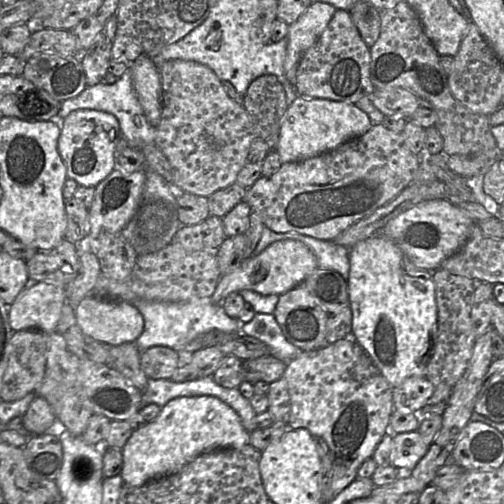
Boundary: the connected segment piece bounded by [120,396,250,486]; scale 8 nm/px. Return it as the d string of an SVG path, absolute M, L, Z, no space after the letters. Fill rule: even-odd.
M186 396L169 401L159 415L135 429L122 448L123 482L129 486L141 486L148 481L180 471L197 456L215 449L241 448L249 445L250 432L242 425L239 415L226 403L213 396Z

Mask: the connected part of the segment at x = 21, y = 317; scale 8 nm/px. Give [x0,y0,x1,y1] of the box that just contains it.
[8,280,67,334]

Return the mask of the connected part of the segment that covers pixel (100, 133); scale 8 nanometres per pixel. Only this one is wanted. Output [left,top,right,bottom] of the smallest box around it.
[58,109,121,187]

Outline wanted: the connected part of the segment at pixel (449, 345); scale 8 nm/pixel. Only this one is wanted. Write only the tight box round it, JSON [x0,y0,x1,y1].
[424,269,480,387]

